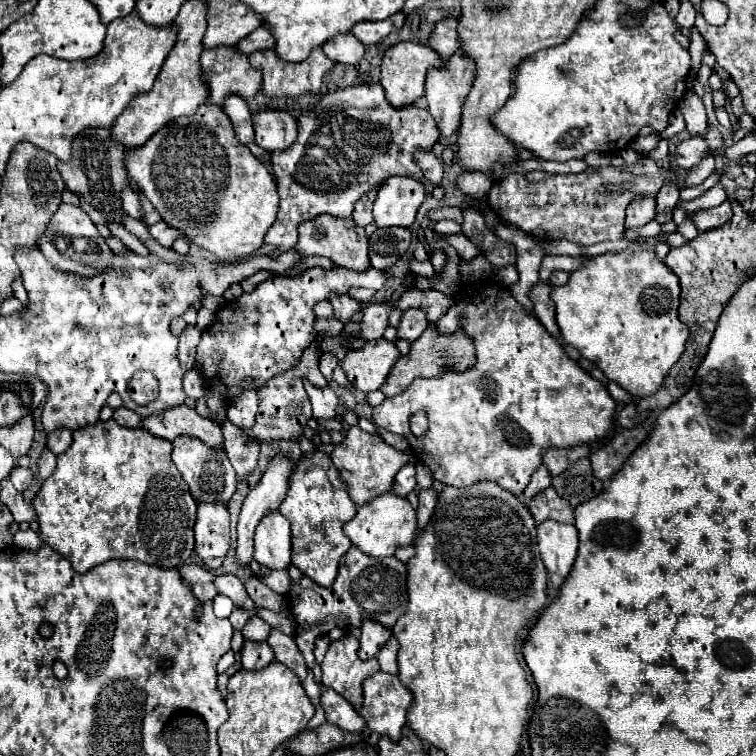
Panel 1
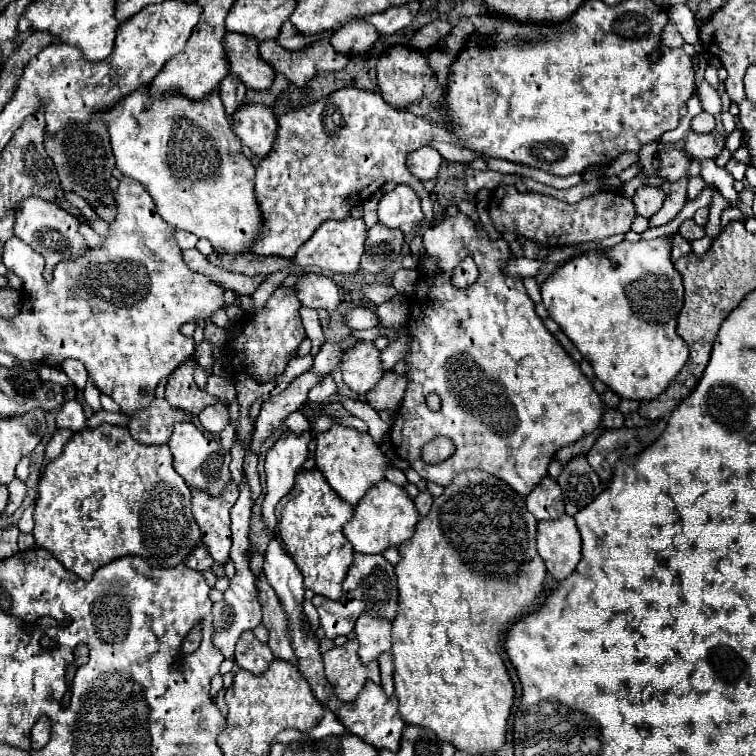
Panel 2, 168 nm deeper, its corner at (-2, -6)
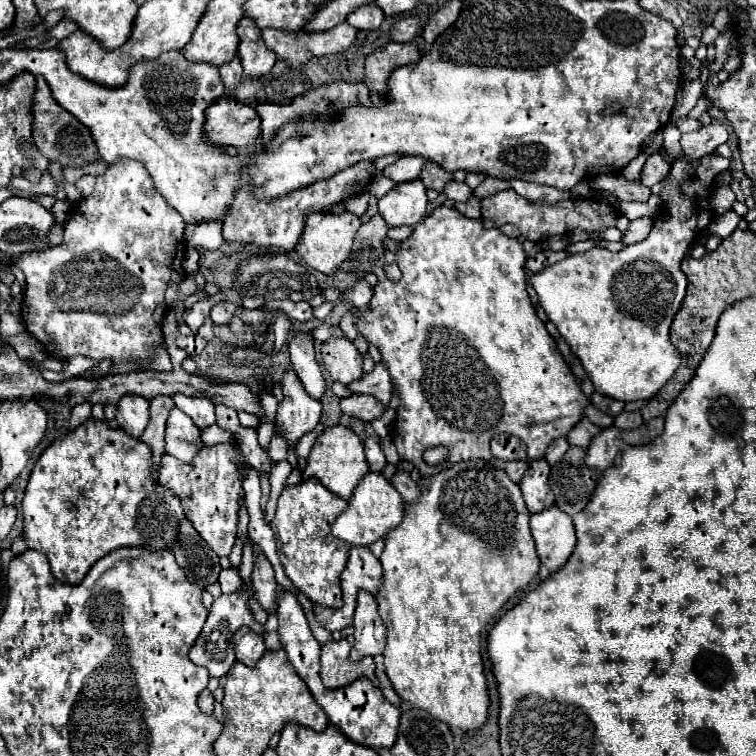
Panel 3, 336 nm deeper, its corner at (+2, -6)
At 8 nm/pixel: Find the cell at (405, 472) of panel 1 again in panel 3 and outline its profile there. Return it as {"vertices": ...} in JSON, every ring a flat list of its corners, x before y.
{"vertices":[[379,436,365,438,365,440,363,440,363,448,365,448,365,458,367,458,369,468,371,468,371,470,375,470,375,472,381,472,381,470,383,470,383,466,387,464,387,460,385,460,385,456,383,456]]}

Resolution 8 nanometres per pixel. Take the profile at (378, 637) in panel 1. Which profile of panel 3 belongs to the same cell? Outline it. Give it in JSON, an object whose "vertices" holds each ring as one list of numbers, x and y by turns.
{"vertices":[[361,590,357,594,355,610,355,644,351,648,351,658,361,660,365,656,383,654,385,648,385,624,377,614,377,602,373,594]]}

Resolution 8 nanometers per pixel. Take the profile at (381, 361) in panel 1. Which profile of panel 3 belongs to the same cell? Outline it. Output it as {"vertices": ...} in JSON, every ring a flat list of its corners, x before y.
{"vertices":[[331,336,321,346,323,364,333,382,351,384,363,376,363,356,345,336]]}

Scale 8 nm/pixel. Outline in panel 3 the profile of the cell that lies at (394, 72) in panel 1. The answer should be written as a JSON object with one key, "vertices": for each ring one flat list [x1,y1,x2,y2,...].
{"vertices":[[389,42,385,48,371,52,365,58,365,84,369,92,385,96,389,74,399,66,413,64,415,60,419,60,419,48,411,42]]}

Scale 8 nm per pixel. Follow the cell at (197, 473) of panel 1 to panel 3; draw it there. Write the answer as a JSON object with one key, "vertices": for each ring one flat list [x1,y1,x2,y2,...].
{"vertices":[[173,408,169,412,167,428,165,428,165,442,167,442,165,446,167,454,179,458,181,462,191,462,195,454,203,448,203,442,199,438,199,428,179,408]]}

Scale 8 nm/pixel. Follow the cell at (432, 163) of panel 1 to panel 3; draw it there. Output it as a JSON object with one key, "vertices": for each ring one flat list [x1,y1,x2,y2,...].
{"vertices":[[403,156,399,158,397,162,389,164,383,172,385,172,385,178,393,180,395,184,401,184,401,182,411,182,415,178,419,178,421,174,421,168,423,168,423,158,419,156]]}

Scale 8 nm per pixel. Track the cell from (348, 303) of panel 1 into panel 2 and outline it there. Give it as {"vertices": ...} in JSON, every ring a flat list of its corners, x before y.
{"vertices":[[301,274,295,288,303,306,325,308,327,312,335,312,341,306,339,286,323,274]]}

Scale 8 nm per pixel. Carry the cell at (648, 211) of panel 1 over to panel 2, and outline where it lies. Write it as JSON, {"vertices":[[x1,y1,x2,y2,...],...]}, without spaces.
{"vertices":[[641,186,637,188,637,192,633,194,633,204,635,204,635,212,639,216,651,218,661,206,663,200,667,198,667,194,663,192,661,186]]}

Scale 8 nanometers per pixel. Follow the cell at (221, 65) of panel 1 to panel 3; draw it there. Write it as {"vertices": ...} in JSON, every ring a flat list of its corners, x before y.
{"vertices":[[243,18,237,26,237,34,241,38,239,56,243,62,245,74,253,76,253,78,265,76,273,68,277,56,275,56,275,52,271,52,265,46,259,26,255,26,255,22,251,22,251,18]]}

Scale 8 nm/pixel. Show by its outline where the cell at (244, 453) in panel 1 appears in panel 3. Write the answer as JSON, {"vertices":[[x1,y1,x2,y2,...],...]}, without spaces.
{"vertices":[[243,586,241,592,235,592,235,594,221,594,211,610,209,610,209,616,207,616,207,622,199,634,199,638,195,640,195,644,191,646,189,650,189,658,197,664,197,666,203,666,207,668,209,676,213,678,221,678,229,672,229,668,235,664,235,652,233,652,233,634,241,628,241,626,249,626,253,628,254,632,263,634,264,626,257,624,255,618,251,616,251,610,249,610,249,592,247,592,247,586]]}

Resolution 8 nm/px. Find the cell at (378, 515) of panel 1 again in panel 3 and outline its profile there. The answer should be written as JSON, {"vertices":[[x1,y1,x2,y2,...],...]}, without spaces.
{"vertices":[[367,472,363,480,353,490,353,496,347,502,347,510,337,516,333,522,333,534,339,540,349,542,351,546,369,546,377,538,385,538,385,534,399,526,403,520,403,500,399,492,391,486,391,482,385,480,379,472]]}

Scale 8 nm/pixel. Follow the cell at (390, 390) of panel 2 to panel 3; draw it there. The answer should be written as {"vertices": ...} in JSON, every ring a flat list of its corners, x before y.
{"vertices":[[353,394,341,400,341,412,351,418,359,418,363,422,371,422,383,414,383,404,379,404,379,400,373,396]]}

